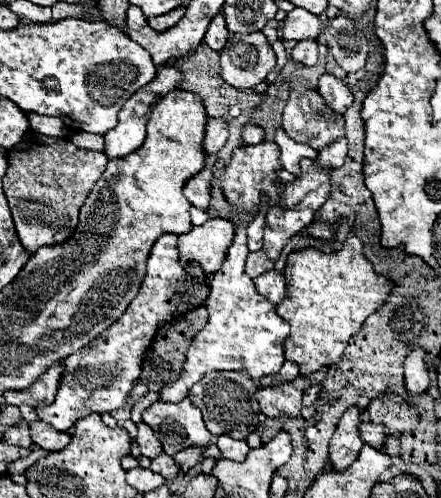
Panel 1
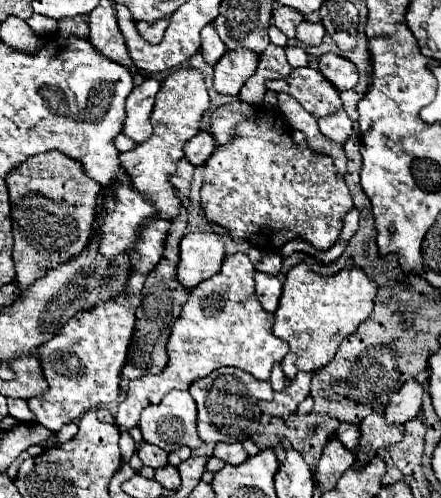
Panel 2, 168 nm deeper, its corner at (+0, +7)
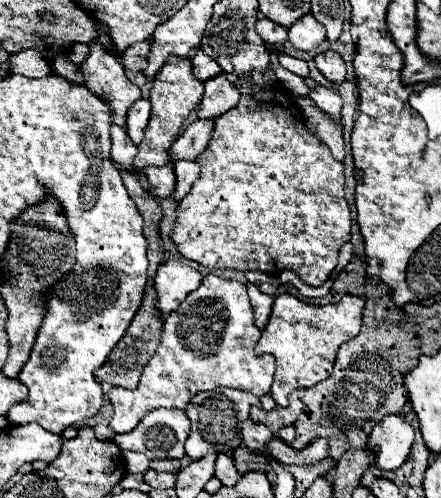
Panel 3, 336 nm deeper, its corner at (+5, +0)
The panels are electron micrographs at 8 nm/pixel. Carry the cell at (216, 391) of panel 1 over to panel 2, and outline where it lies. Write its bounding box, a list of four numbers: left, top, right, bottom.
[190,369,274,443]

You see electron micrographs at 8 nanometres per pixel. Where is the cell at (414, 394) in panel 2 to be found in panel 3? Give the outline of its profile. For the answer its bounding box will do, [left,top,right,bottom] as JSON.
[367,414,413,470]

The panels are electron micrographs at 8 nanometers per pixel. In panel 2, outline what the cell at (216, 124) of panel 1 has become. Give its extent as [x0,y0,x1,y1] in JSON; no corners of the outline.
[184,131,214,167]

